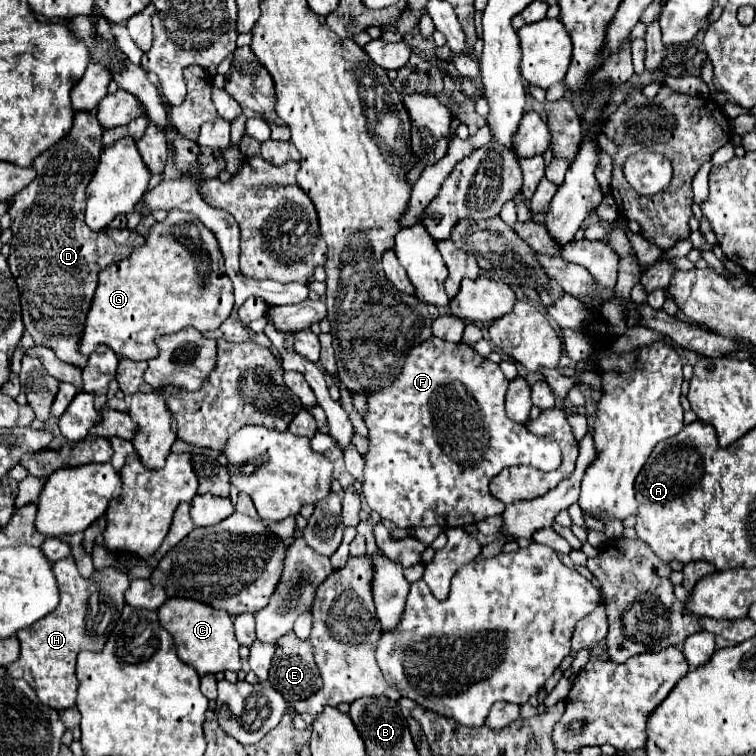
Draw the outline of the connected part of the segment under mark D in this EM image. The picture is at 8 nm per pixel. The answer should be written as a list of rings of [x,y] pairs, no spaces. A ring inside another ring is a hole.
[[[74,113],[74,115],[76,115],[74,125],[68,131],[68,135],[64,135],[58,143],[54,143],[50,149],[46,149],[34,159],[32,167],[38,173],[36,179],[8,201],[8,215],[12,217],[8,265],[18,283],[24,327],[34,337],[34,343],[54,349],[58,359],[66,363],[84,367],[88,357],[78,353],[78,341],[82,337],[86,313],[90,309],[90,301],[96,291],[98,273],[106,269],[112,261],[122,261],[122,257],[128,257],[134,247],[144,245],[144,235],[140,235],[136,229],[110,229],[110,227],[90,231],[88,225],[84,223],[86,209],[84,193],[100,161],[102,129],[94,115],[90,113]]]

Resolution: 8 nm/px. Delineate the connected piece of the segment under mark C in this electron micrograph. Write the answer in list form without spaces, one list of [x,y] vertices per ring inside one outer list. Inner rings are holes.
[[[172,597],[160,609],[160,625],[172,633],[178,649],[178,657],[196,669],[202,677],[206,673],[220,673],[220,671],[240,671],[240,655],[238,655],[238,641],[232,627],[232,617],[226,611],[210,609],[210,605],[202,605],[198,601]]]

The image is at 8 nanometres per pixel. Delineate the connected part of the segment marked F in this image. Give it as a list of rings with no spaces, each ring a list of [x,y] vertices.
[[[430,337],[428,341],[416,345],[408,353],[400,375],[392,383],[384,385],[380,391],[370,393],[368,399],[366,399],[368,409],[366,409],[366,415],[364,415],[364,423],[368,427],[368,453],[364,455],[362,495],[364,495],[366,503],[370,505],[370,509],[372,511],[378,511],[382,519],[392,521],[400,529],[430,527],[430,525],[440,525],[444,529],[450,529],[450,527],[466,527],[466,525],[478,523],[478,521],[482,521],[486,517],[500,515],[504,511],[502,501],[498,501],[496,497],[492,497],[492,493],[488,489],[490,479],[494,475],[498,475],[502,469],[512,467],[512,465],[530,465],[530,467],[536,467],[540,471],[554,471],[554,469],[558,469],[560,463],[562,463],[562,451],[560,451],[556,439],[552,435],[546,435],[546,437],[532,435],[530,431],[526,431],[524,425],[514,423],[514,421],[508,419],[508,415],[504,411],[504,395],[506,395],[506,389],[508,389],[508,379],[504,377],[504,373],[500,371],[500,367],[496,363],[492,363],[490,359],[478,355],[470,345],[464,345],[464,343],[454,345],[454,343],[442,341],[438,337]]]

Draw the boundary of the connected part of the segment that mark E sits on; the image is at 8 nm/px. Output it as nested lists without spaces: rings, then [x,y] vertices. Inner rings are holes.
[[[292,633],[278,639],[276,645],[278,645],[278,653],[274,653],[270,675],[268,675],[270,685],[274,689],[278,689],[278,693],[282,693],[282,697],[286,697],[288,703],[302,701],[302,699],[314,695],[322,687],[322,679],[320,679],[320,673],[318,673],[318,667],[316,667],[316,661],[314,661],[312,645],[308,641],[298,639]]]

